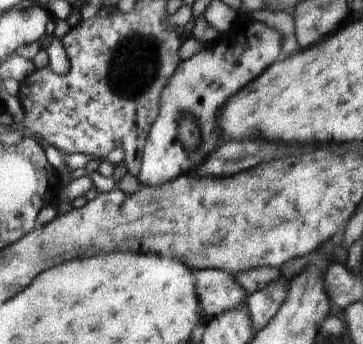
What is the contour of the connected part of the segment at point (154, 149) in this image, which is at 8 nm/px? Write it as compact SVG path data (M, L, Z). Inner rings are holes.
M244 20L244 29L242 35L236 39L236 44L223 41L222 36L214 49L204 48L178 64L174 75L162 91L158 117L152 124L142 149L142 161L136 174L140 184L156 187L176 179L179 175L189 174L194 167L198 167L208 157L208 153L212 153L224 140L218 127L218 115L222 105L226 105L226 101L234 93L246 87L278 59L282 47L282 33L263 22ZM182 117L194 117L196 125L200 127L202 139L194 151L188 151L178 139L178 123L182 121Z

